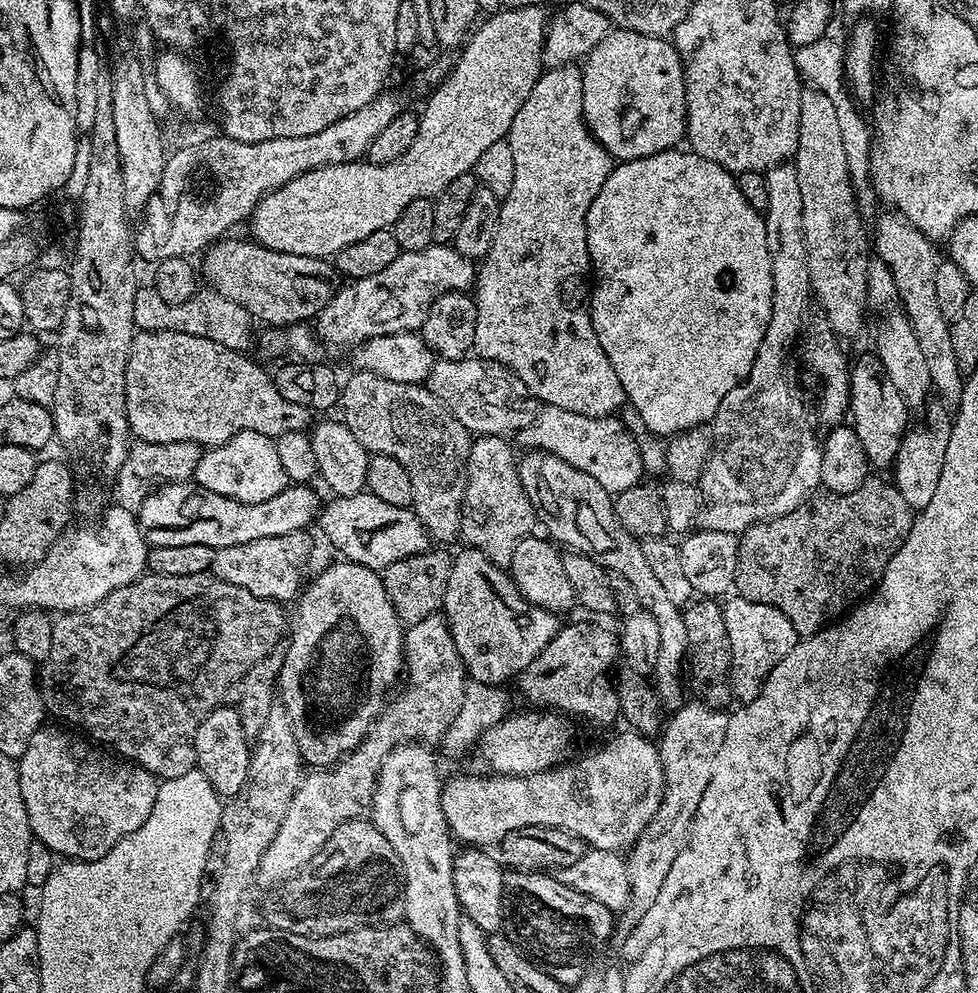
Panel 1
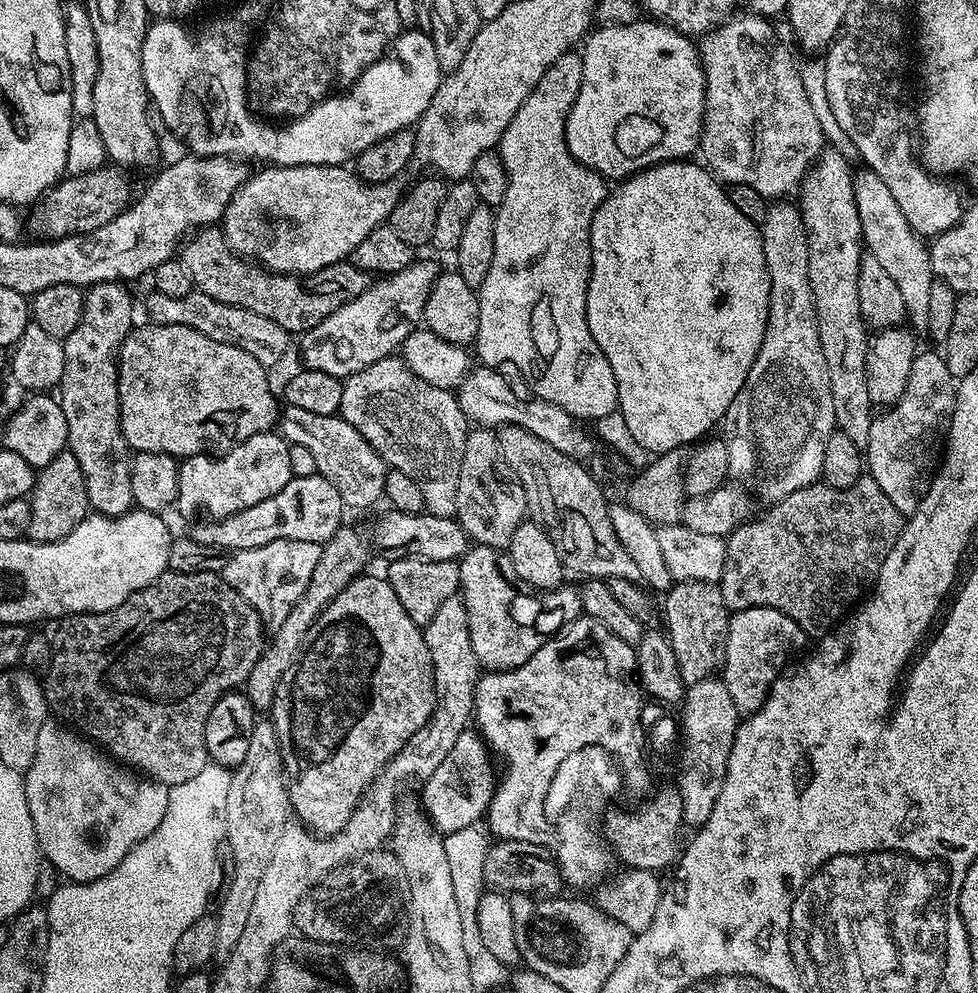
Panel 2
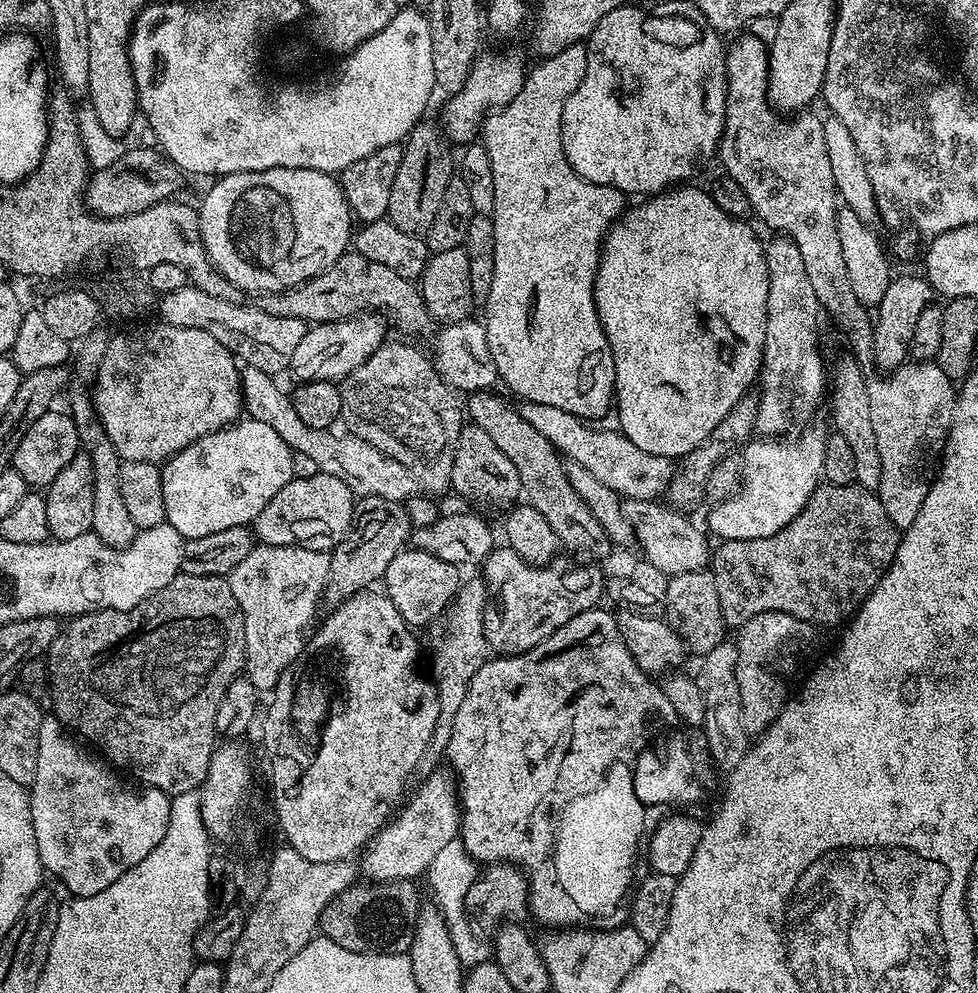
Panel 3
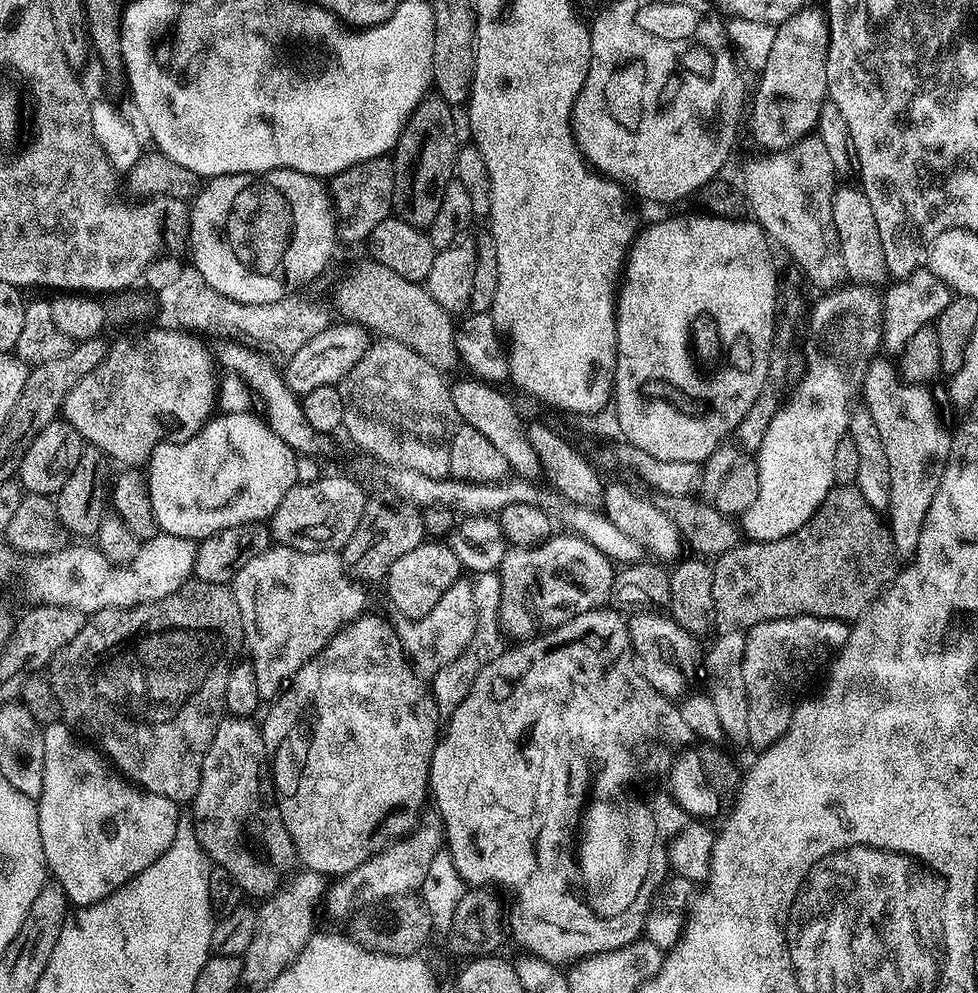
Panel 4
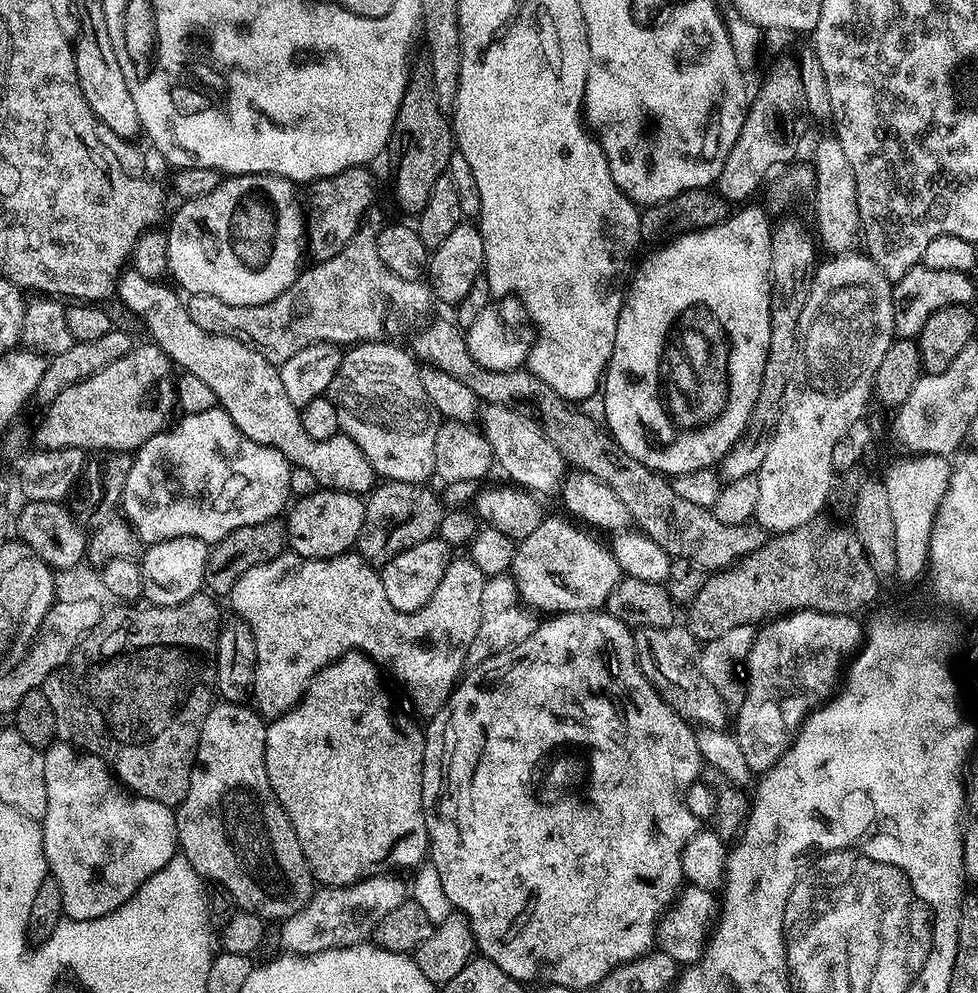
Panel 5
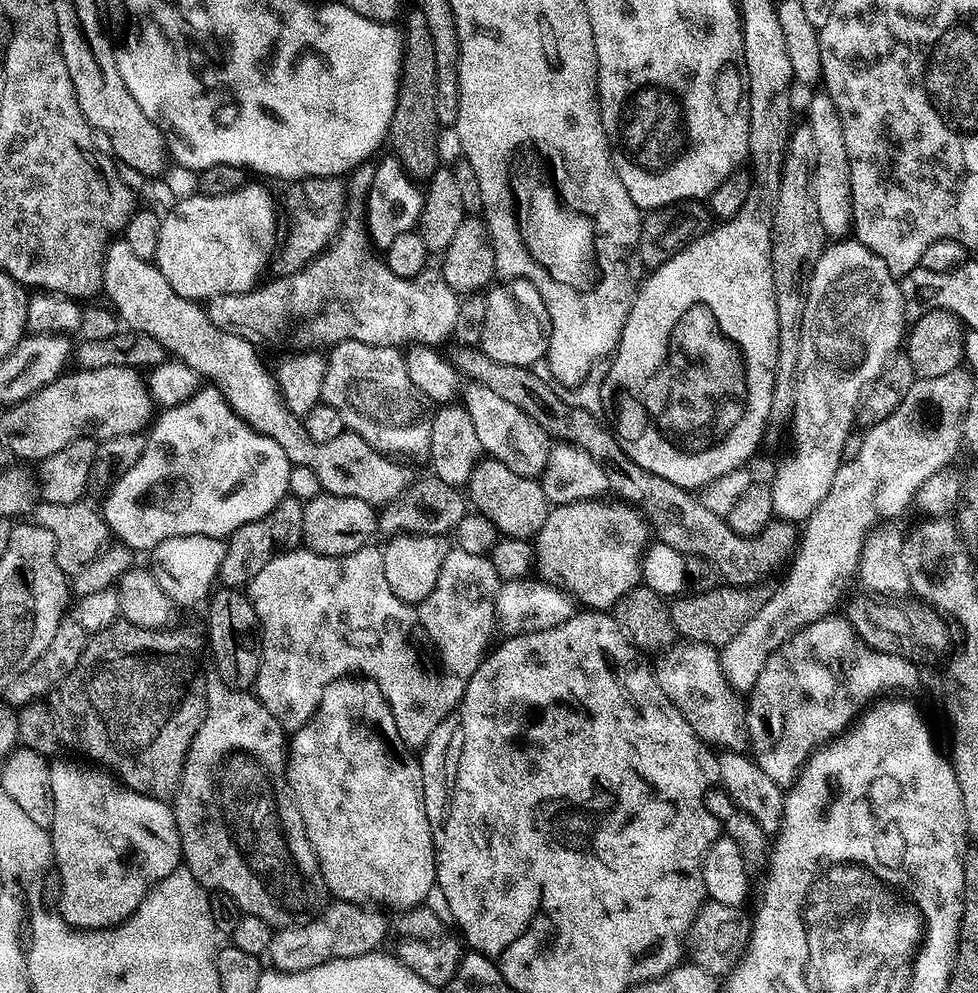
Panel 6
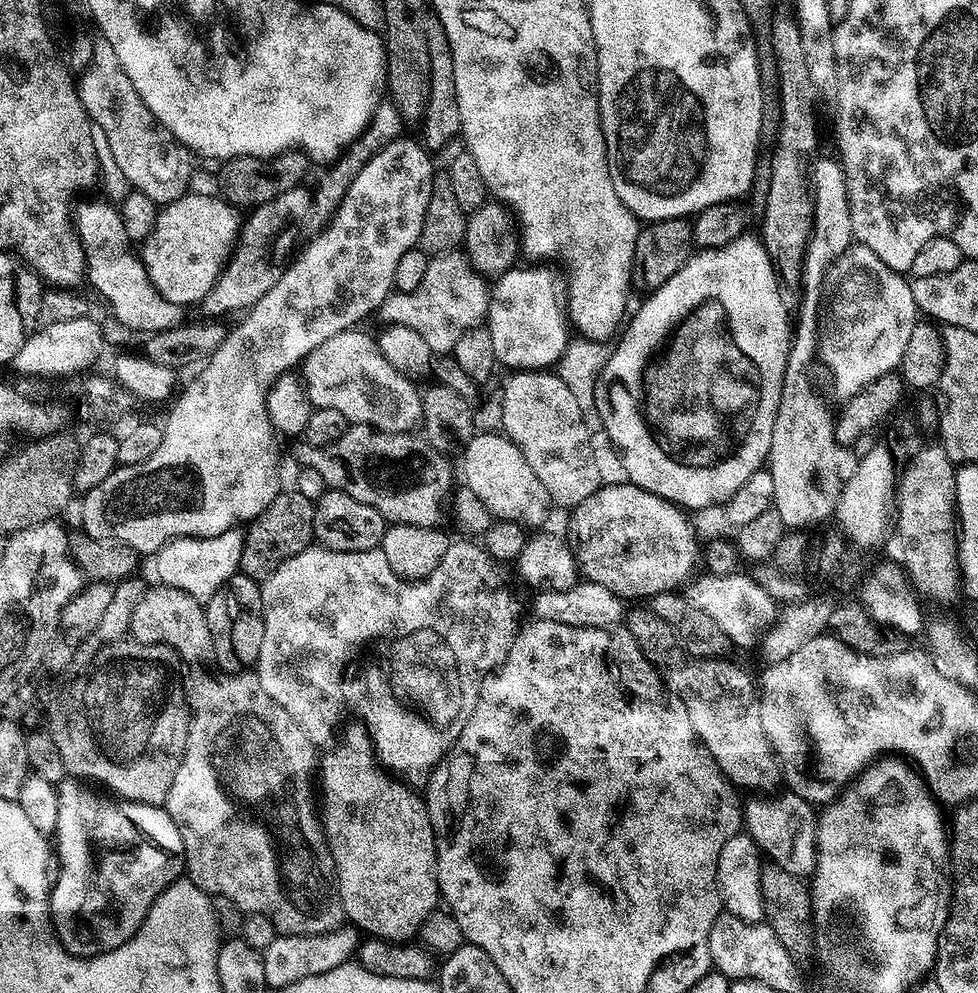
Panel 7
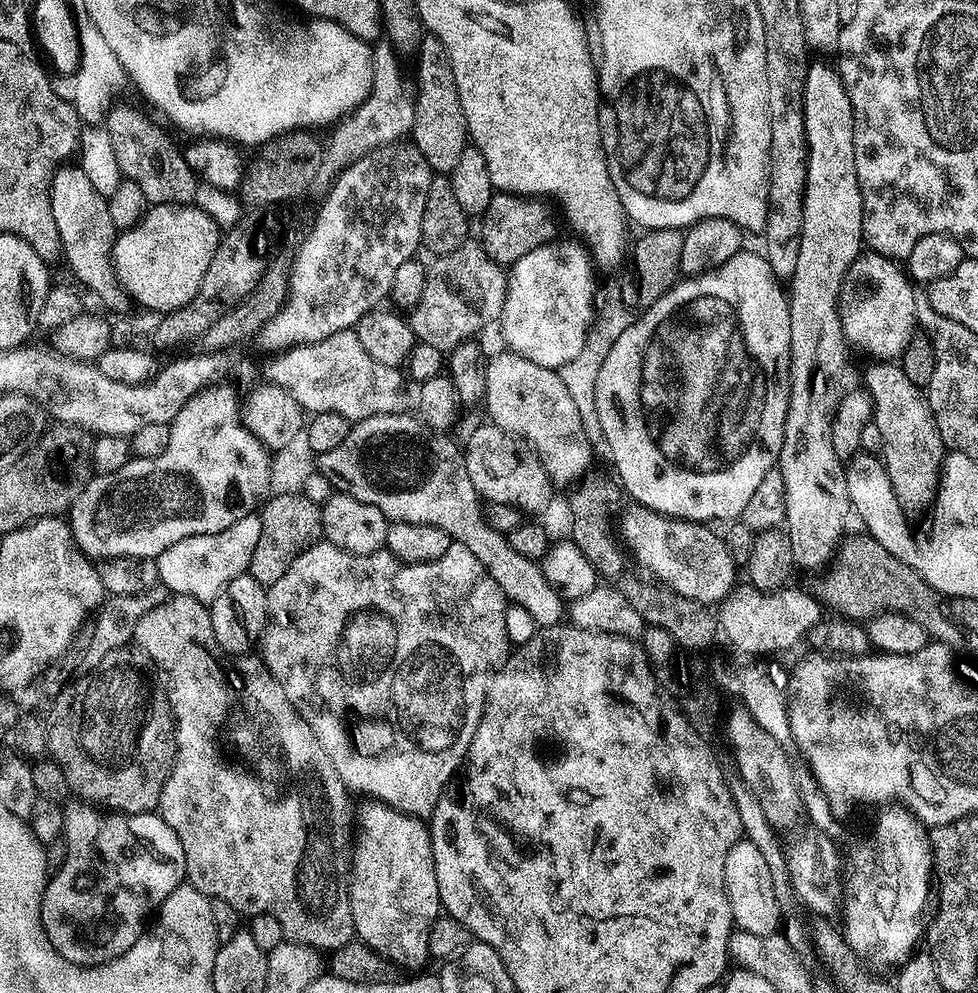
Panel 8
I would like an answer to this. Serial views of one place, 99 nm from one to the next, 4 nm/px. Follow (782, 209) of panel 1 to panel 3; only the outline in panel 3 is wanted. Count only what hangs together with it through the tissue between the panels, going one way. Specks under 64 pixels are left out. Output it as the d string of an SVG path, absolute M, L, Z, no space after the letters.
M779 234L771 237L772 241L767 241L764 249L764 257L766 258L766 270L768 271L768 317L766 318L766 342L764 343L764 361L760 364L760 375L758 377L758 389L760 388L760 396L756 400L756 429L761 437L764 438L780 438L791 430L795 424L804 426L809 423L808 420L820 408L820 403L825 403L826 389L830 384L829 373L824 373L824 356L820 353L820 336L816 331L820 328L820 316L822 317L822 309L814 286L810 286L810 274L806 274L806 265L802 262L802 250L798 250L798 246L793 242L789 236L782 236Z

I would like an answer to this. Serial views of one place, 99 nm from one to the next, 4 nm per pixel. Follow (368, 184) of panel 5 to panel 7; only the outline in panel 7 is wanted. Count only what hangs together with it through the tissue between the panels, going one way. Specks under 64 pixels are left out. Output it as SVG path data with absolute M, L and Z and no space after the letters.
M297 186L286 190L278 194L278 198L260 204L247 213L228 263L224 265L220 277L203 298L202 308L212 315L209 317L224 318L220 316L234 311L235 308L247 310L265 296L274 280L273 273L268 273L268 256L274 255L275 252L284 252L291 246L288 228L294 227L295 224L297 227L312 204L312 192L306 189L307 187Z

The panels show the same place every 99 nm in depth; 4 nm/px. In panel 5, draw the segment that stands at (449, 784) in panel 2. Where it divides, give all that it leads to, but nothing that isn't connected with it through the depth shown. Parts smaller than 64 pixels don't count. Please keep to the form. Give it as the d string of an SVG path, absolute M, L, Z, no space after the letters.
M399 875L367 876L344 888L317 887L308 905L279 925L283 951L298 956L313 956L315 952L331 948L349 948L365 943L375 933L378 922L382 922L390 910L398 910L398 906L409 899L409 885L404 885L396 876Z

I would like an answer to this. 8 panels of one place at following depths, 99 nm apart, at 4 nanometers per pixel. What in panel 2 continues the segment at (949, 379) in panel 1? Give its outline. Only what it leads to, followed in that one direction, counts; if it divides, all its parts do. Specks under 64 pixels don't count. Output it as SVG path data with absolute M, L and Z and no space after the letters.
M865 168L857 169L853 175L852 186L867 253L876 258L881 267L885 267L886 274L901 291L905 317L909 325L915 331L927 331L926 315L930 307L930 286L935 280L929 247L906 222L906 216L902 214L898 202L894 200L893 194L887 189L886 182L880 175Z

